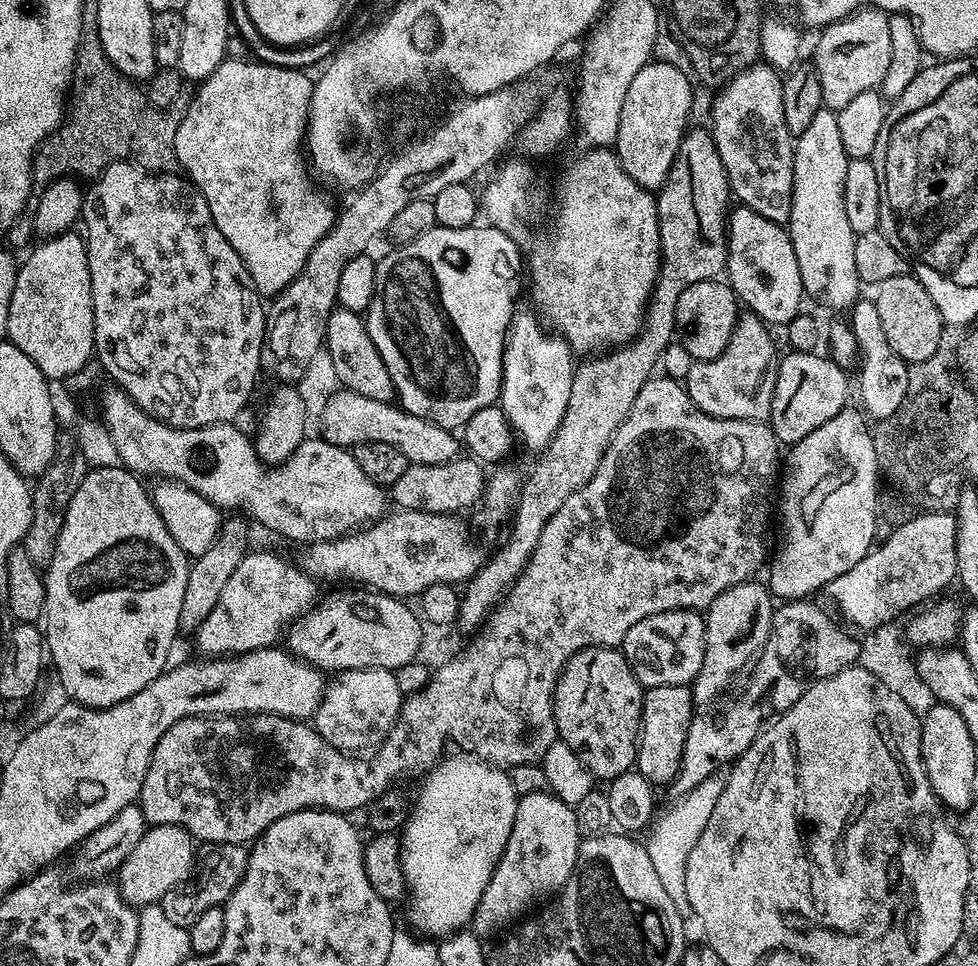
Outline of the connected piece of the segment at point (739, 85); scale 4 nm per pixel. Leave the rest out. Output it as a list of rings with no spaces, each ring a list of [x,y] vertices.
[[[763,62],[751,64],[713,95],[710,123],[731,195],[775,224],[790,218],[794,190],[794,137],[786,130],[786,114],[782,114],[783,89],[777,69]]]

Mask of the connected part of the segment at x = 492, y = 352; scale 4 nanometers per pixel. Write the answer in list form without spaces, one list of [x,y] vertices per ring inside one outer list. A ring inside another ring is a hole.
[[[439,226],[431,228],[422,238],[414,238],[414,242],[393,247],[389,256],[379,257],[376,265],[376,293],[372,299],[372,305],[366,313],[368,333],[378,346],[378,354],[382,354],[382,362],[386,362],[386,370],[390,370],[392,384],[396,388],[395,399],[401,408],[418,418],[436,423],[438,427],[451,430],[463,429],[464,425],[478,414],[486,406],[496,404],[500,398],[502,386],[502,360],[504,358],[504,343],[508,337],[508,328],[512,324],[512,318],[518,311],[516,299],[520,296],[520,262],[516,258],[520,252],[517,241],[512,240],[502,230],[491,226],[473,226],[450,230]]]

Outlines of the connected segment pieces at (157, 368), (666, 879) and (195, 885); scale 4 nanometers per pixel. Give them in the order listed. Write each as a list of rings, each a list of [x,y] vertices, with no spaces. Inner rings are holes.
[[[127,160],[108,165],[89,184],[84,192],[82,232],[88,245],[96,323],[95,359],[100,359],[115,387],[171,428],[235,421],[256,388],[256,375],[262,372],[266,308],[242,258],[214,226],[206,198],[179,175],[146,172]]]
[[[721,770],[710,774],[710,778],[698,782],[694,790],[679,797],[675,801],[676,805],[661,820],[659,817],[647,833],[649,836],[648,840],[646,839],[646,847],[650,854],[650,863],[662,881],[666,894],[670,894],[670,902],[674,902],[674,906],[682,914],[692,911],[690,902],[686,898],[686,864],[690,858],[690,850],[694,850],[694,844],[698,842],[698,838],[702,838],[702,830],[706,830],[706,822],[710,822],[710,814],[714,814],[714,806],[718,806],[718,798],[722,798],[727,781],[727,771]]]
[[[213,844],[207,849],[208,853],[199,857],[194,868],[194,875],[187,882],[179,884],[174,890],[170,890],[161,898],[159,906],[178,926],[189,929],[194,922],[211,908],[221,907],[230,894],[242,882],[248,865],[249,849],[242,844]]]

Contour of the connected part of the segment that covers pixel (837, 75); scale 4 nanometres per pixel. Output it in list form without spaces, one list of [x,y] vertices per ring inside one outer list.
[[[860,8],[846,18],[827,25],[816,40],[814,67],[822,84],[824,107],[839,110],[862,90],[879,89],[890,67],[889,13],[881,8]]]

